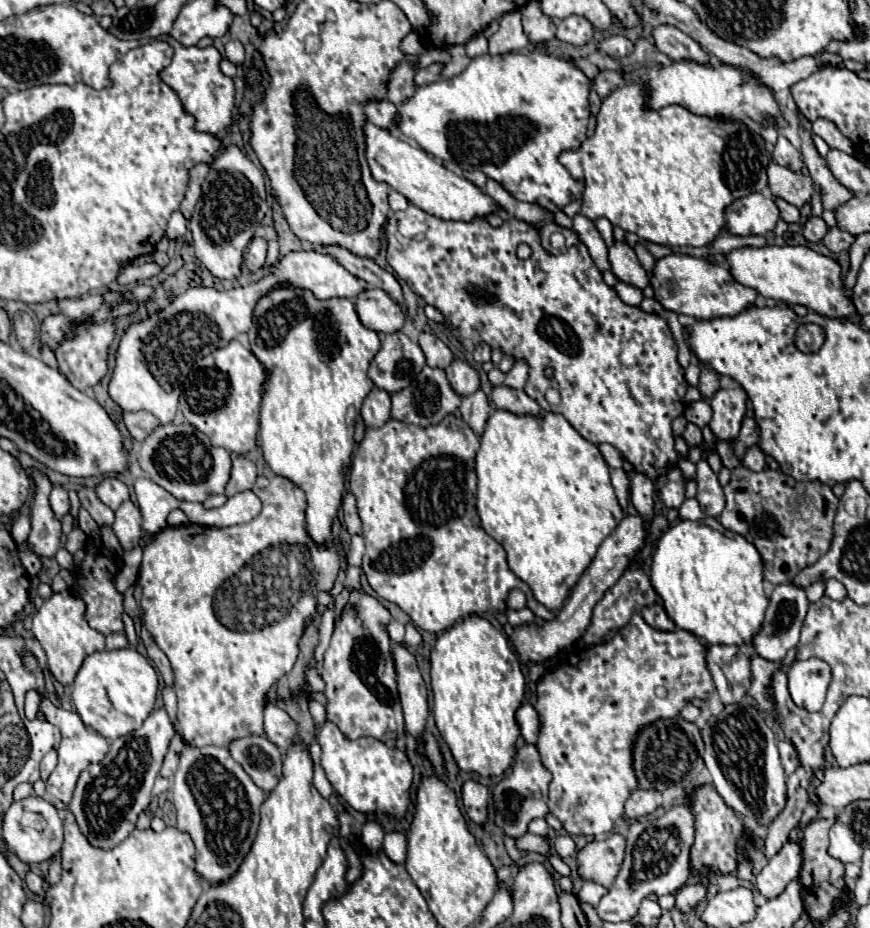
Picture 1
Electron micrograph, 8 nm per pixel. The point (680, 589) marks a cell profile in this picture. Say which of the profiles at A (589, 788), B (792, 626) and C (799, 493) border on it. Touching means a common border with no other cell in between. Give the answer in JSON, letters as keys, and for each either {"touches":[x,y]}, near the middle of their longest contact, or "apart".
{"A":{"touches":[690,633]},"B":{"touches":[762,623]},"C":{"touches":[746,541]}}

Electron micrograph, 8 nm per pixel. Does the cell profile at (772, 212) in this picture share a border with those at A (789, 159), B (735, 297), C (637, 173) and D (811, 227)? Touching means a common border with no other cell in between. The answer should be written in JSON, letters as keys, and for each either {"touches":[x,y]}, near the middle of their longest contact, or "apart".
{"A":"apart","B":"apart","C":{"touches":[733,202]},"D":"apart"}

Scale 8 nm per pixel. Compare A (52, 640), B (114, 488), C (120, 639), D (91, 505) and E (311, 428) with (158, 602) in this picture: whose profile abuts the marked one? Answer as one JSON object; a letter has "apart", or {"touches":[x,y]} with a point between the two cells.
{"A":"apart","B":"apart","C":"apart","D":"apart","E":{"touches":[304,510]}}

